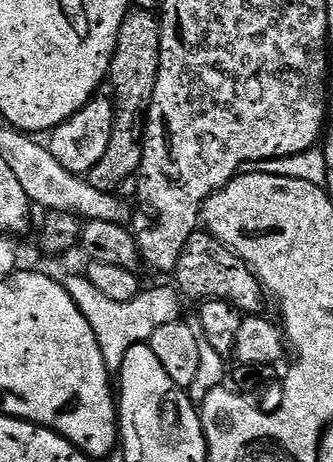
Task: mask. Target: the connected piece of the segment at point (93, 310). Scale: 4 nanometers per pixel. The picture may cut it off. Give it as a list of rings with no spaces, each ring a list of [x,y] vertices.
[[[83,274],[69,277],[65,280],[65,287],[77,310],[81,310],[89,326],[93,326],[93,334],[101,346],[107,371],[112,374],[118,373],[125,354],[133,346],[150,341],[153,330],[161,330],[161,326],[174,324],[182,317],[179,315],[183,312],[184,301],[174,287],[151,288],[148,292],[147,289],[141,290],[137,298],[129,302],[113,302],[113,298],[105,298],[105,294],[101,294],[101,290],[97,290],[97,286],[93,286],[93,282],[89,282]]]

